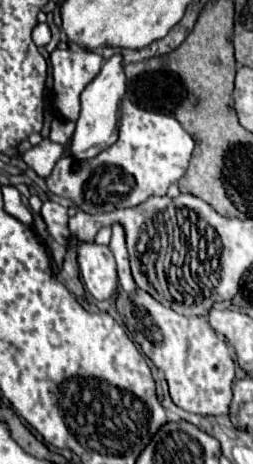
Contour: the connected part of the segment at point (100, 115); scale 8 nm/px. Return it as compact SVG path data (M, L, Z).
M115 53L111 59L105 61L99 75L85 87L85 91L81 95L81 115L77 119L77 129L71 137L71 155L75 159L95 157L99 151L103 151L103 149L111 147L111 143L115 143L119 109L121 109L125 91L127 91L127 77L123 71L123 57L119 53Z

